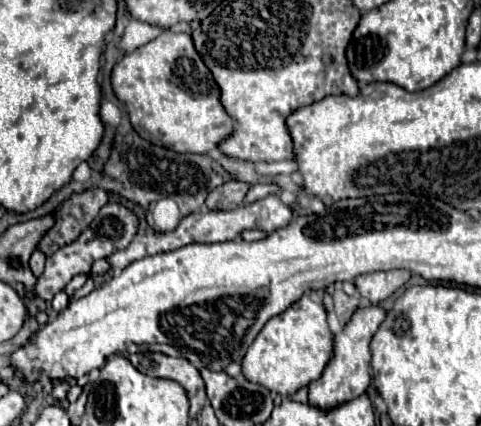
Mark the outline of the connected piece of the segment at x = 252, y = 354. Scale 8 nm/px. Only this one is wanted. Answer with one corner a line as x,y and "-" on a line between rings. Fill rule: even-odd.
303,295
303,299
297,301
291,311
285,311
265,324
247,349
241,367
243,375
249,381
261,383
269,391
291,397
301,387
307,387
311,381
317,381
329,365
331,357
333,333
327,325
327,311
323,303
317,303
311,297

